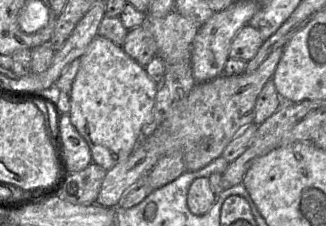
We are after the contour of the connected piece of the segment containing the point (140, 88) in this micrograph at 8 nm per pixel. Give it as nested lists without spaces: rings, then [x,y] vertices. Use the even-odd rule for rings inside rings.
[[[99,36],[79,59],[80,67],[69,92],[70,119],[87,142],[92,163],[109,170],[136,148],[142,128],[150,122],[157,84],[121,46]]]

